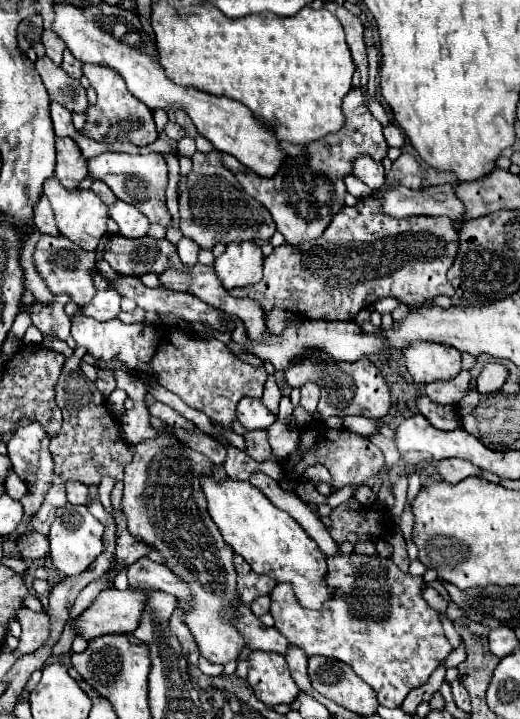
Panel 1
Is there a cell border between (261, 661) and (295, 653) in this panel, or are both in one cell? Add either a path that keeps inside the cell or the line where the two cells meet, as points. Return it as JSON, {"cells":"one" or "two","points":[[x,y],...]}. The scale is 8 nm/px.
{"cells":"two","points":[[284,655],[284,658],[286,659],[288,666],[290,667],[292,678],[294,679],[294,682],[296,682],[298,688],[300,688],[301,691]]}

